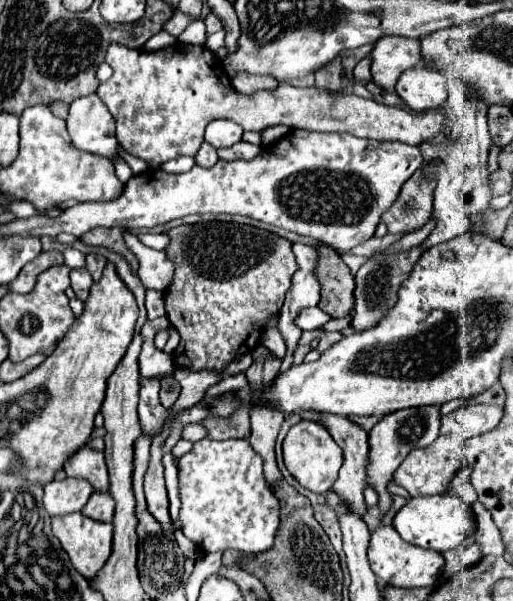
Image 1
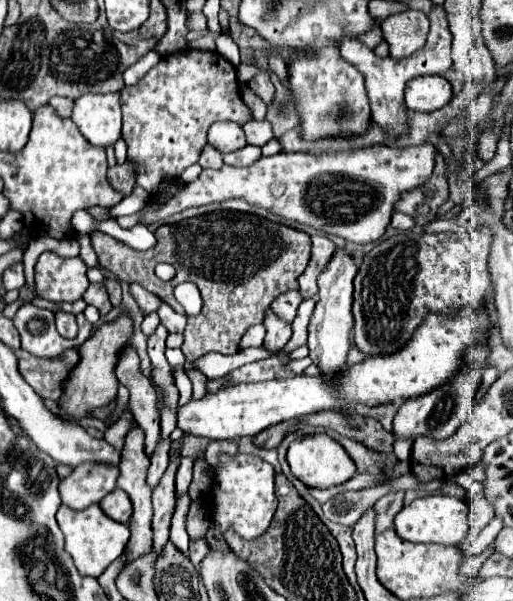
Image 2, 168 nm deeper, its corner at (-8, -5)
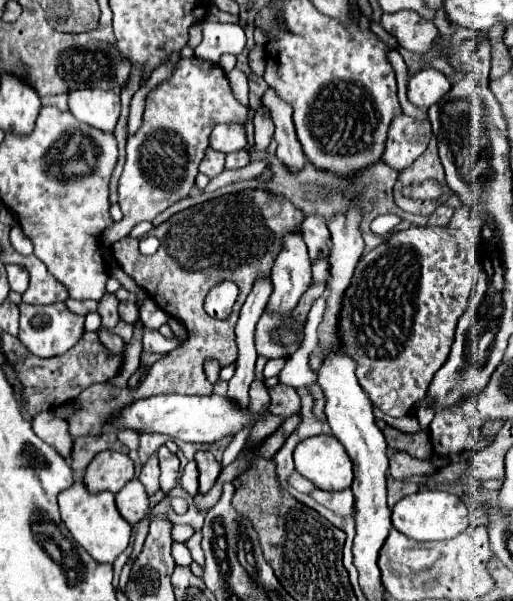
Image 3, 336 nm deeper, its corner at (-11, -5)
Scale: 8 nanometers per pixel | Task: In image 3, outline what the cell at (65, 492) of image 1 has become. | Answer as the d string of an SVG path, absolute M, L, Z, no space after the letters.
M116 451L98 453L84 471L84 487L88 493L96 495L102 491L118 493L126 481L134 477L134 463L128 455Z

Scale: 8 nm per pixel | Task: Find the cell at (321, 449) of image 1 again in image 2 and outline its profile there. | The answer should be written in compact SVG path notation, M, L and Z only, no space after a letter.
M315 433L315 435L303 435L297 437L287 451L287 461L291 467L291 473L303 481L307 487L317 487L317 489L329 489L335 485L341 485L349 481L355 475L355 463L347 455L347 451L329 435L325 433Z

